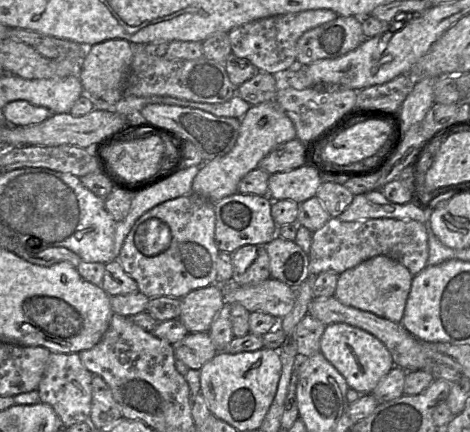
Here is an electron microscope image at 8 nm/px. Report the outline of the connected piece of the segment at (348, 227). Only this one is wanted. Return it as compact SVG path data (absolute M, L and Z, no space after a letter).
M330 217L321 228L312 233L307 255L310 276L316 276L324 271L340 274L378 255L400 262L415 276L427 266L429 256L427 228L422 222L413 219L371 218L342 221L338 217Z

